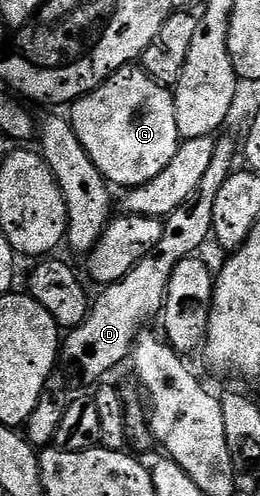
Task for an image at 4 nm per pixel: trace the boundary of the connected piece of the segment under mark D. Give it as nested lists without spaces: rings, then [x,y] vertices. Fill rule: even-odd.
[[[218,140],[214,145],[212,164],[200,178],[200,186],[194,195],[185,200],[170,216],[165,217],[164,227],[160,234],[160,242],[153,252],[149,252],[124,278],[115,284],[107,284],[102,292],[93,301],[90,313],[86,315],[83,324],[78,325],[65,337],[60,352],[80,375],[86,380],[98,380],[106,376],[117,364],[127,363],[128,357],[133,353],[134,341],[143,335],[146,323],[157,317],[164,306],[164,298],[168,290],[168,278],[172,270],[184,258],[195,255],[211,239],[214,227],[212,226],[212,206],[216,202],[216,194],[220,194],[220,186],[235,171],[234,144],[230,140]]]

